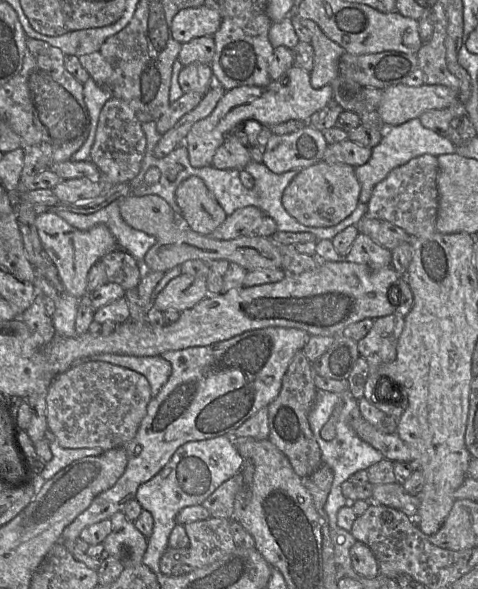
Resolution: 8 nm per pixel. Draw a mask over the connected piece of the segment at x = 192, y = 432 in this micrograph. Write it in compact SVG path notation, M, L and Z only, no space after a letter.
M266 327L266 328L262 328L262 329L246 331L246 332L244 332L240 335L234 336L228 340L216 342L211 345L188 347L185 349L180 349L180 350L166 351L166 352L163 352L162 354L160 354L160 356L162 356L162 358L164 358L165 360L167 360L171 363L172 371L171 371L171 374L170 374L168 380L162 386L162 388L160 389L158 394L155 397L151 398L150 402L147 405L146 415L142 419L135 437L125 447L127 450L127 454L128 454L128 462L127 462L125 471L123 472L123 474L117 480L117 482L110 489L102 492L97 497L95 497L93 499L93 501L91 502L90 506L85 511L80 513L64 529L59 542L61 542L68 549L68 551L73 555L73 557L77 561L80 561L80 562L84 563L90 569L97 571L101 565L101 559L90 557L87 553L82 552L75 545L75 541L80 537L81 531L84 528L86 528L92 524L98 523L98 522L106 520L106 519L110 520L110 517L118 511L124 512L125 504L129 500L136 498L138 487L141 484L149 481L156 474L158 474L162 470L162 468L168 463L168 461L171 459L171 457L173 456L175 451L181 445L183 445L187 442L190 442L190 441L200 441L200 440L211 439L211 438L215 438L215 437L219 437L219 436L223 436L223 435L227 435L230 438L232 438L234 431L242 423L244 423L248 418L250 418L255 413L257 413L261 408L268 406L277 397L277 395L279 394L279 391L281 389L283 377L288 369L288 366L289 366L291 360L293 359L294 355L298 351L300 351L304 348L309 337L310 337L310 335L306 331L297 329L297 328Z

